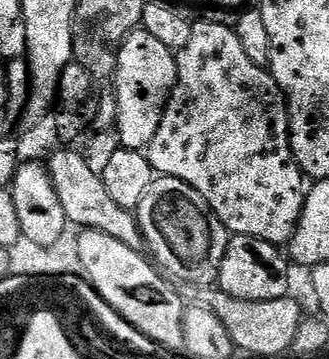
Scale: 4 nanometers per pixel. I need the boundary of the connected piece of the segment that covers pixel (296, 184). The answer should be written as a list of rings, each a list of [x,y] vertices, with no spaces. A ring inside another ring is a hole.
[[[201,20],[192,25],[190,34],[191,42],[176,53],[177,84],[165,104],[159,130],[155,130],[155,138],[151,138],[149,147],[144,149],[154,173],[179,178],[179,182],[187,182],[187,186],[199,190],[207,206],[211,206],[232,235],[264,240],[267,236],[265,224],[273,232],[296,228],[298,214],[305,205],[303,193],[307,180],[293,157],[289,141],[289,105],[281,88],[268,67],[255,66],[255,62],[247,58],[236,27]]]

